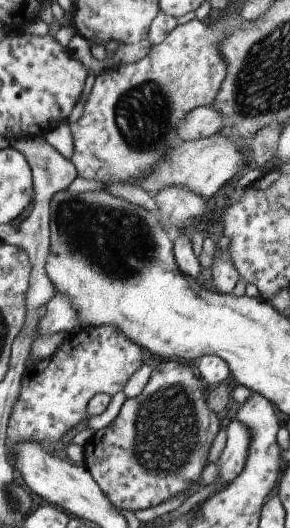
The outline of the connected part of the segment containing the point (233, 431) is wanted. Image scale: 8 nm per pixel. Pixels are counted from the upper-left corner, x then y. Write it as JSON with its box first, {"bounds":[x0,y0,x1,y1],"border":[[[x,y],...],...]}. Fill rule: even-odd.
{"bounds":[217,419,249,483],"border":[[[233,419],[226,428],[226,443],[217,459],[217,483],[227,483],[239,475],[245,467],[247,459],[247,445],[249,445],[249,431],[237,419]]]}

